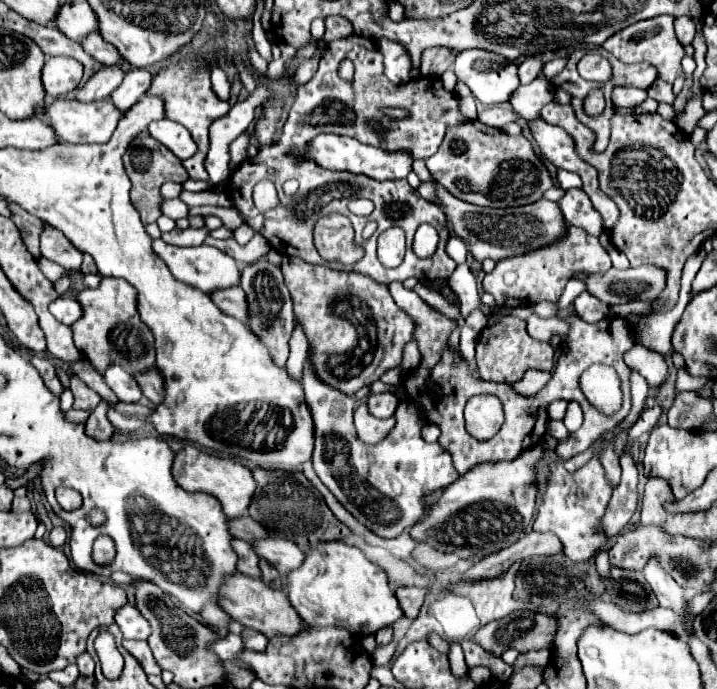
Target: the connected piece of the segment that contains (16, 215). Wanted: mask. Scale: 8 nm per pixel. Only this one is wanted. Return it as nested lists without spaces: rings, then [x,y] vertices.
[[[9,204],[9,206],[13,210],[13,222],[21,230],[21,236],[23,236],[23,242],[25,242],[27,250],[37,258],[39,238],[41,238],[41,232],[45,230],[45,224],[41,220],[37,220],[35,216],[31,216],[29,212],[25,212],[23,208],[17,208],[15,204]]]

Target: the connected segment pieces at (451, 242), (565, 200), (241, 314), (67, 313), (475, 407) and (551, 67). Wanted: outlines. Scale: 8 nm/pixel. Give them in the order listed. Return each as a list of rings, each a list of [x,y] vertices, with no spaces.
[[[451,234],[451,238],[447,240],[447,252],[449,252],[449,256],[457,262],[457,264],[463,264],[465,260],[467,260],[467,244],[461,240],[461,238],[457,238],[457,236],[453,236]]]
[[[579,188],[567,190],[565,196],[557,204],[559,204],[567,224],[583,228],[591,236],[599,236],[603,232],[601,216],[591,206],[591,202],[583,190],[579,190]]]
[[[219,288],[217,292],[209,294],[211,300],[221,308],[221,312],[245,322],[247,320],[247,302],[245,302],[245,292],[237,288]]]
[[[59,296],[53,304],[49,304],[49,312],[63,324],[71,326],[81,316],[81,306],[73,296]]]
[[[475,396],[468,400],[464,409],[466,429],[471,436],[487,440],[495,436],[505,420],[501,402],[495,396]]]
[[[557,58],[557,60],[547,62],[547,64],[545,64],[545,68],[543,68],[545,78],[547,78],[547,80],[553,80],[555,76],[559,76],[559,74],[561,74],[561,70],[565,68],[565,64],[567,64],[567,60],[565,60],[565,58]]]

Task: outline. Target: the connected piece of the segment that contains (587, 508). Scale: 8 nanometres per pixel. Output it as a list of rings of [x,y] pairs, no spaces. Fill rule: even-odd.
[[[591,458],[581,470],[569,474],[563,464],[553,466],[551,482],[543,494],[543,504],[537,510],[537,518],[533,522],[533,530],[537,532],[553,532],[563,542],[563,554],[573,562],[589,560],[599,546],[605,544],[605,536],[597,534],[597,524],[605,514],[607,502],[611,498],[611,486],[605,480],[603,466],[599,458]]]

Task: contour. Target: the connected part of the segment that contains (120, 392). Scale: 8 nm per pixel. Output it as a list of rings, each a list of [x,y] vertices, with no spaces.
[[[111,364],[105,372],[103,372],[103,380],[105,384],[117,394],[117,398],[121,402],[139,402],[141,400],[141,390],[133,378],[133,374],[125,372],[123,368],[119,368],[117,364]]]

